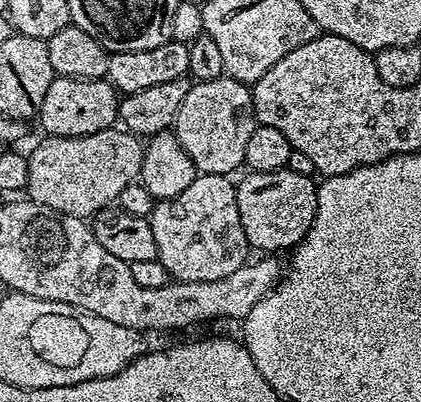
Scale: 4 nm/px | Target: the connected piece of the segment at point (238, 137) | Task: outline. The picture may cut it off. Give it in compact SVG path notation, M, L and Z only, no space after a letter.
M228 76L213 78L210 81L198 81L191 84L184 103L176 115L172 132L188 151L188 159L203 173L233 174L233 169L242 169L244 165L244 147L255 127L254 95L251 86Z

